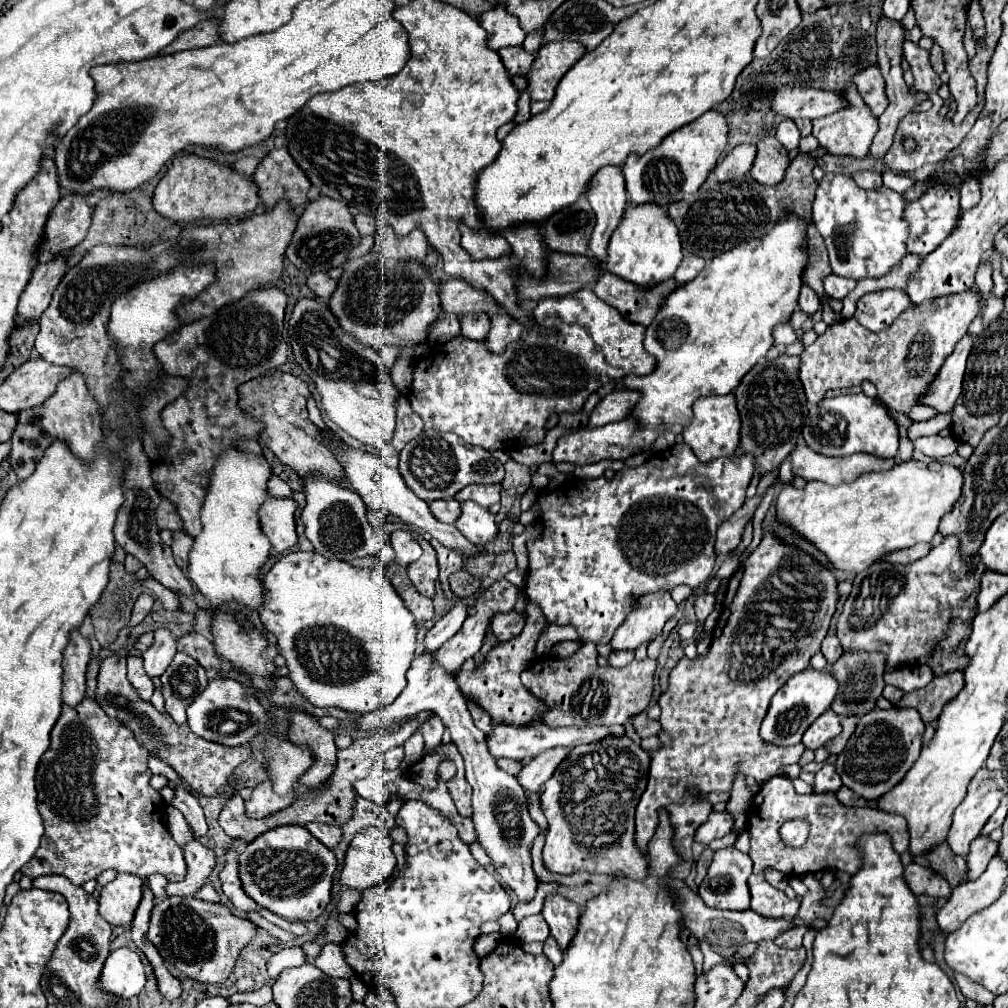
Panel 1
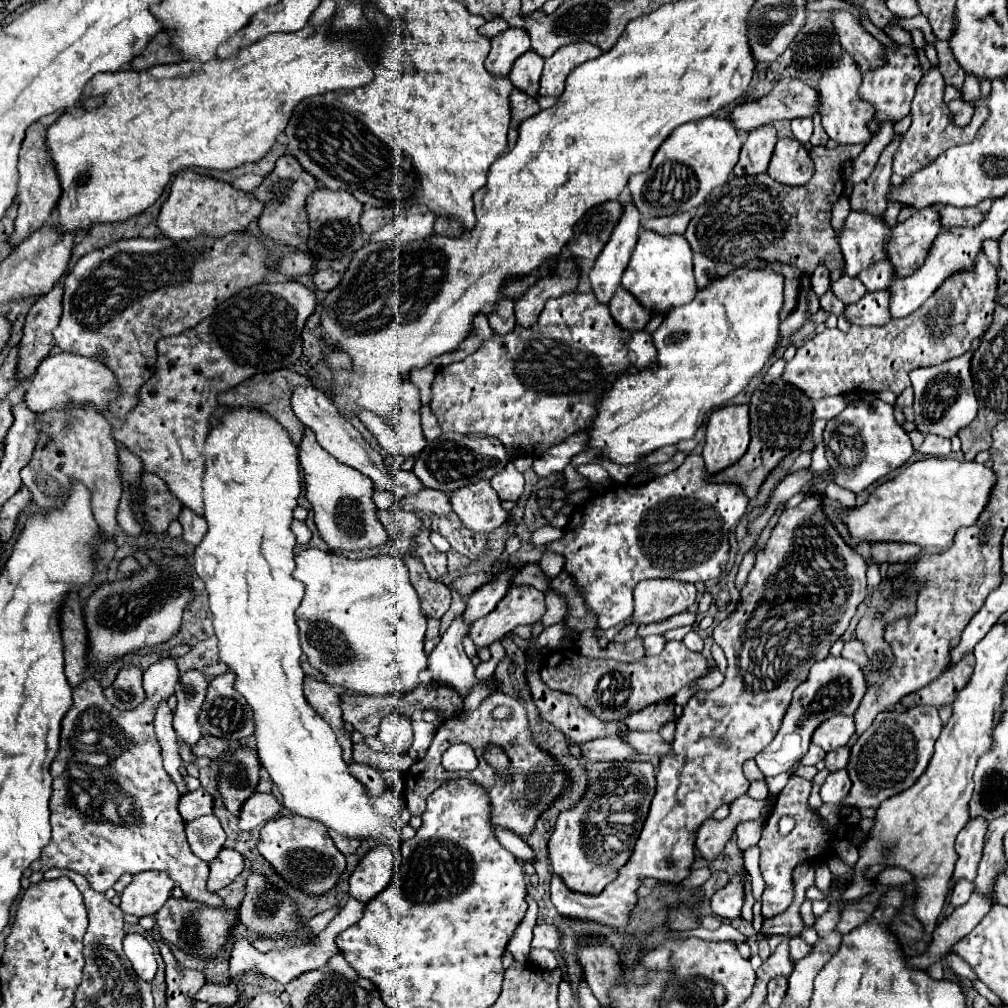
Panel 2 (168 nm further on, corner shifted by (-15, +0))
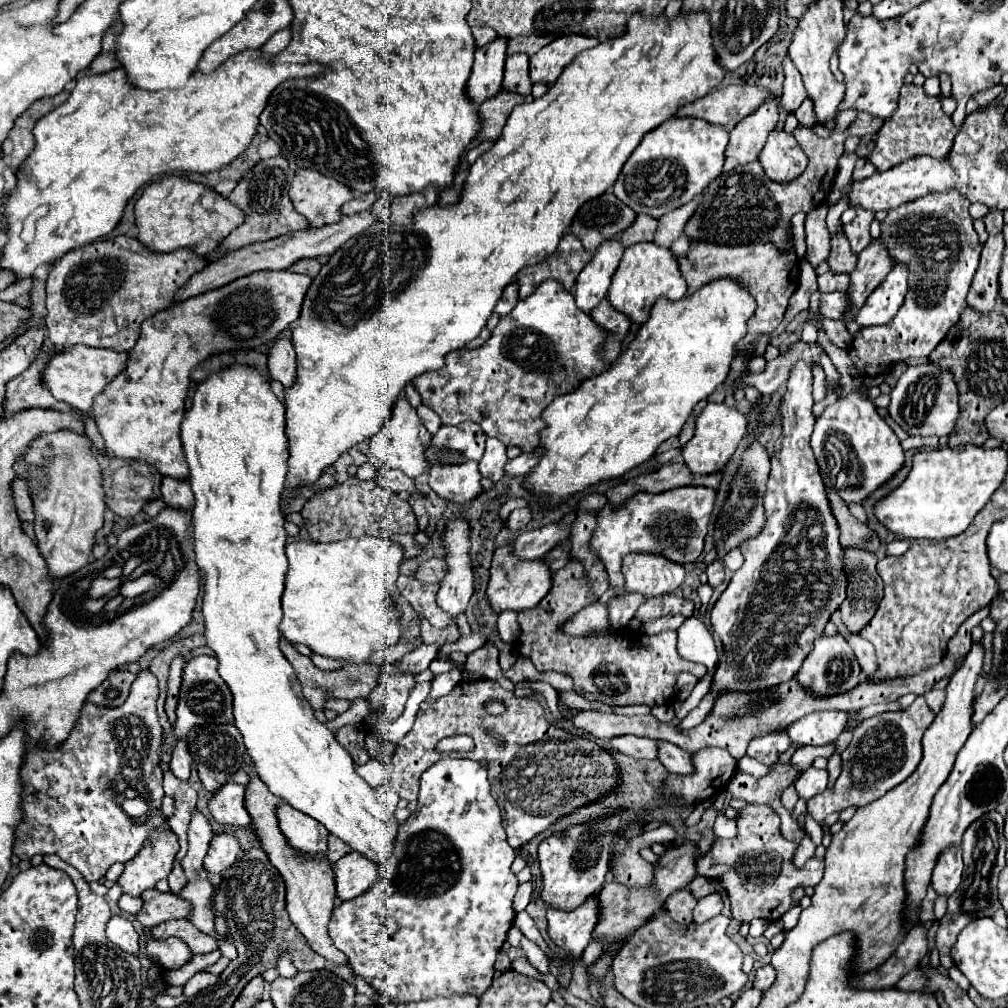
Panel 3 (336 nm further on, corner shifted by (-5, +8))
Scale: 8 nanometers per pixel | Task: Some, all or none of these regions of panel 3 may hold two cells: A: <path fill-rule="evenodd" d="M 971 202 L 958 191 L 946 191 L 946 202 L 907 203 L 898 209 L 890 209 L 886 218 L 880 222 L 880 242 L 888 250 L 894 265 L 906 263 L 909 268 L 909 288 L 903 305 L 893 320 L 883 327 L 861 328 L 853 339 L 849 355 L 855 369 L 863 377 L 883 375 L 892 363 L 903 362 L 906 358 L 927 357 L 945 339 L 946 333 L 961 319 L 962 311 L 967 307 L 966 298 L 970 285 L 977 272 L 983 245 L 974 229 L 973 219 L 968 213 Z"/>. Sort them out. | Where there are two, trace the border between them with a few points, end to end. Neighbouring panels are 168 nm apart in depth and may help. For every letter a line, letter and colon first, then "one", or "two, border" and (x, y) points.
A: one

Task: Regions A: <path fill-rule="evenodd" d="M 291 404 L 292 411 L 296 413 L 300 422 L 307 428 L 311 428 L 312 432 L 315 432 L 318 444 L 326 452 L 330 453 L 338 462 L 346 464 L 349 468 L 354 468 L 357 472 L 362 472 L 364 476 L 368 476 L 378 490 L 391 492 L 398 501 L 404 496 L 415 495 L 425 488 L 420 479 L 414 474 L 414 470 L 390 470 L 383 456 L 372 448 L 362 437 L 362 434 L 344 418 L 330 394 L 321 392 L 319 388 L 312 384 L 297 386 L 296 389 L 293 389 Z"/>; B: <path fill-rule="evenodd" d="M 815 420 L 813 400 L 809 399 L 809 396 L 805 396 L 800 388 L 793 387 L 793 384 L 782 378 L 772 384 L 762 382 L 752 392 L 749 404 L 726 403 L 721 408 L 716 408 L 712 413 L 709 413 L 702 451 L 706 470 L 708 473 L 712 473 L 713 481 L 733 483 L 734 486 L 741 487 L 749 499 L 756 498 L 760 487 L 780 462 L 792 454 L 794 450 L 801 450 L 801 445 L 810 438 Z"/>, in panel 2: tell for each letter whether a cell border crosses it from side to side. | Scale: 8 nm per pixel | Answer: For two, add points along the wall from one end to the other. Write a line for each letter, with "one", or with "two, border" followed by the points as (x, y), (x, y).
A: one
B: two, border (749, 404), (748, 426), (750, 439), (746, 451), (734, 463), (713, 475)

